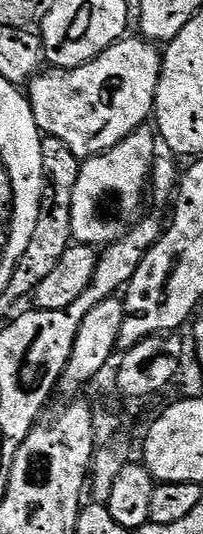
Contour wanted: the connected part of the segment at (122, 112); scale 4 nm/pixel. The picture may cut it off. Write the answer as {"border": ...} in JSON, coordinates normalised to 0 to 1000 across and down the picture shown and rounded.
{"border":[[[616,67],[522,97],[502,97],[463,112],[404,120],[360,131],[222,129],[177,140],[128,161],[128,182],[158,199],[167,225],[187,232],[202,253],[281,258],[365,285],[399,300],[478,296],[542,277],[601,270],[621,255],[695,242],[709,228],[754,219],[768,202],[768,174],[788,155],[788,137],[808,118],[793,96],[754,81],[704,69]]]}

